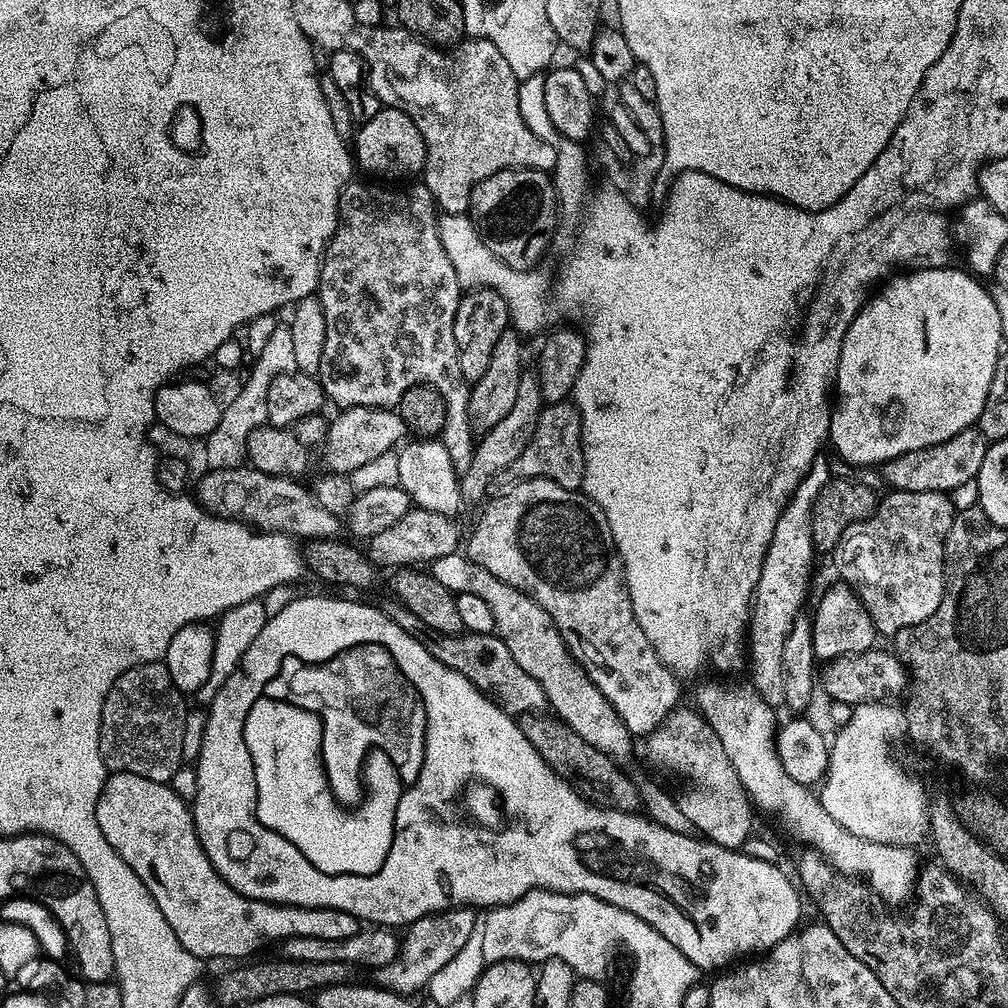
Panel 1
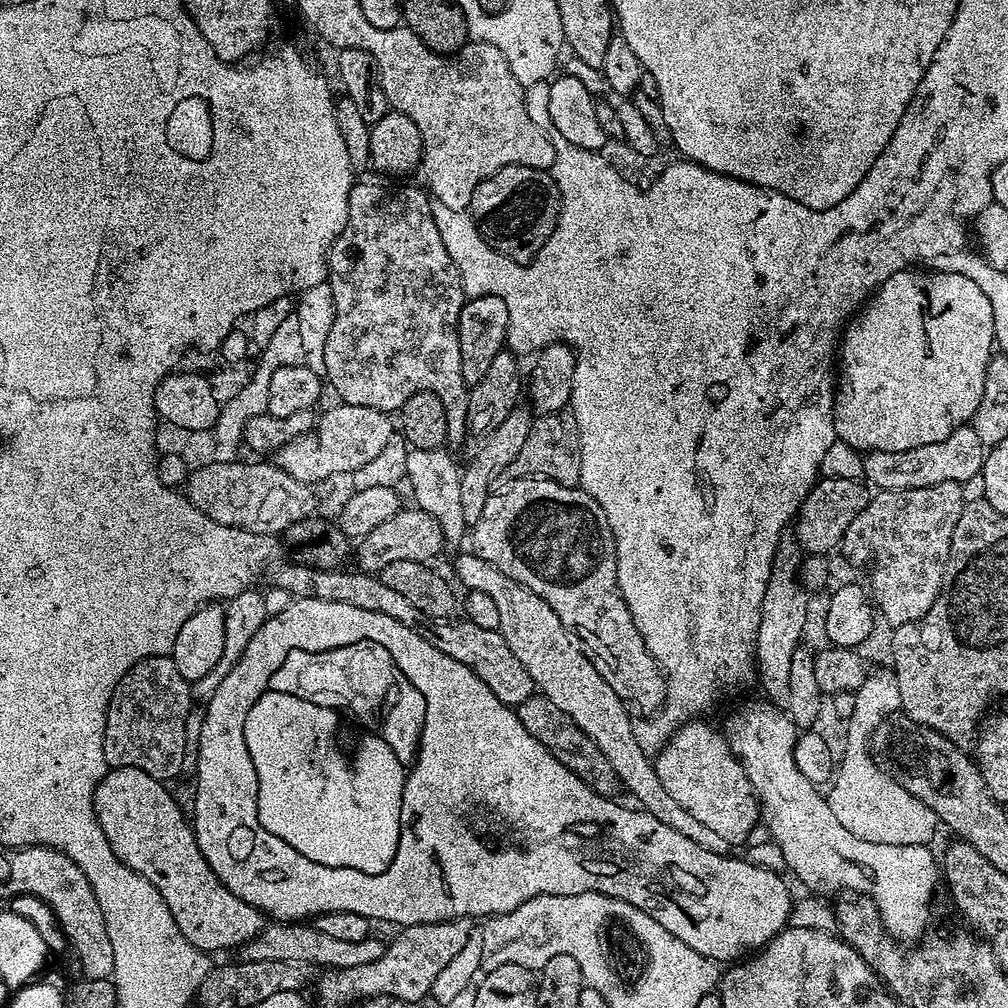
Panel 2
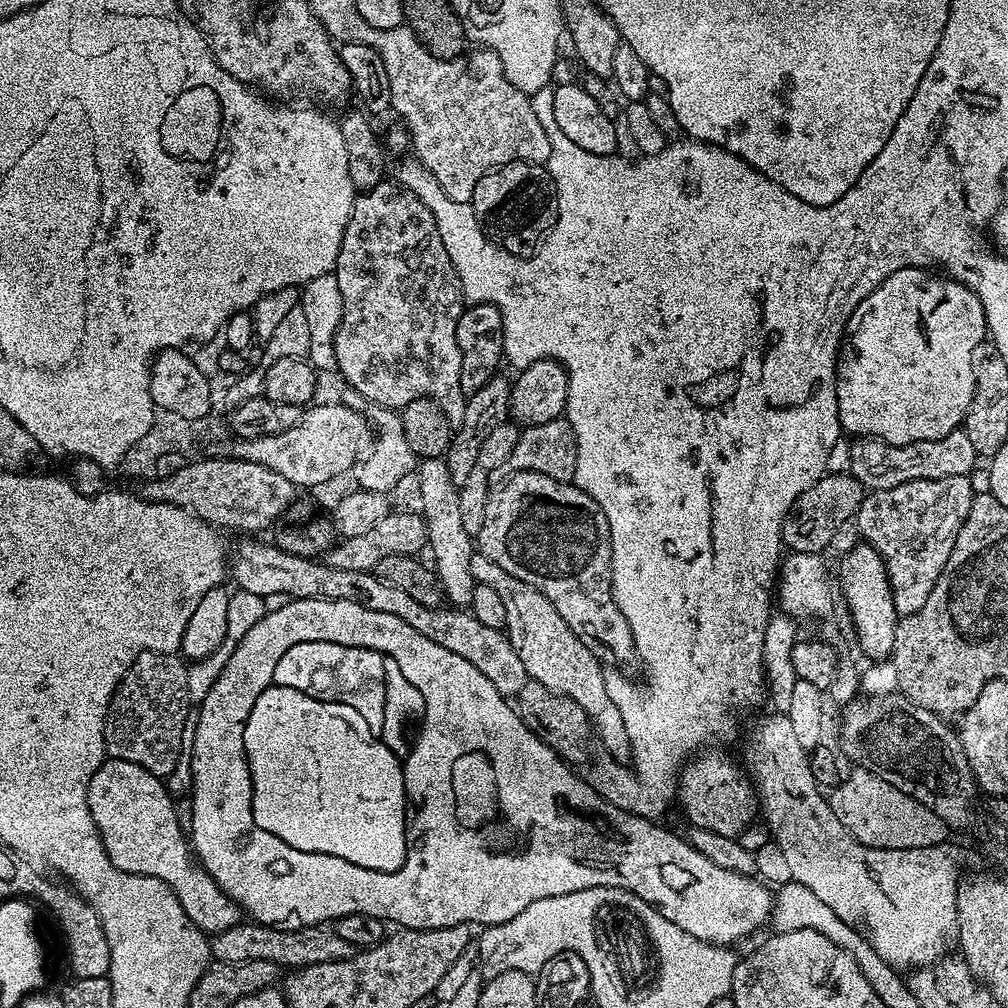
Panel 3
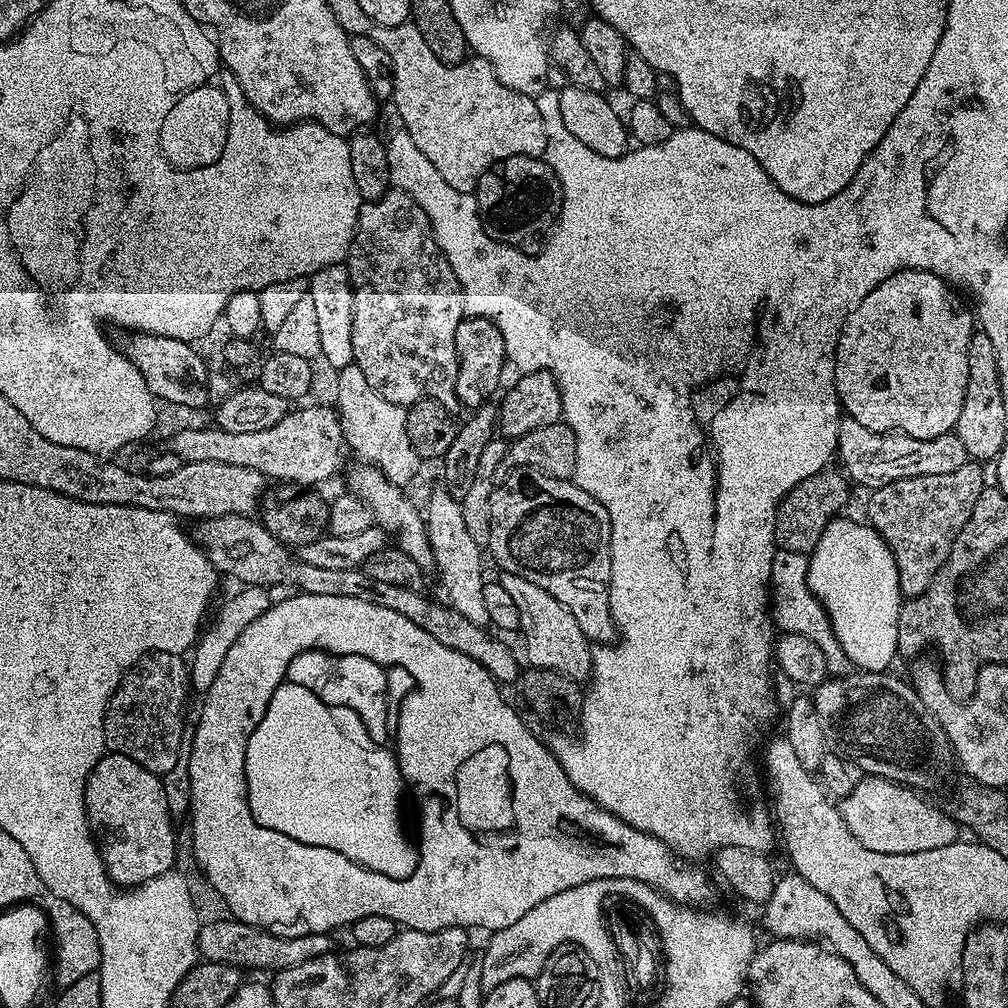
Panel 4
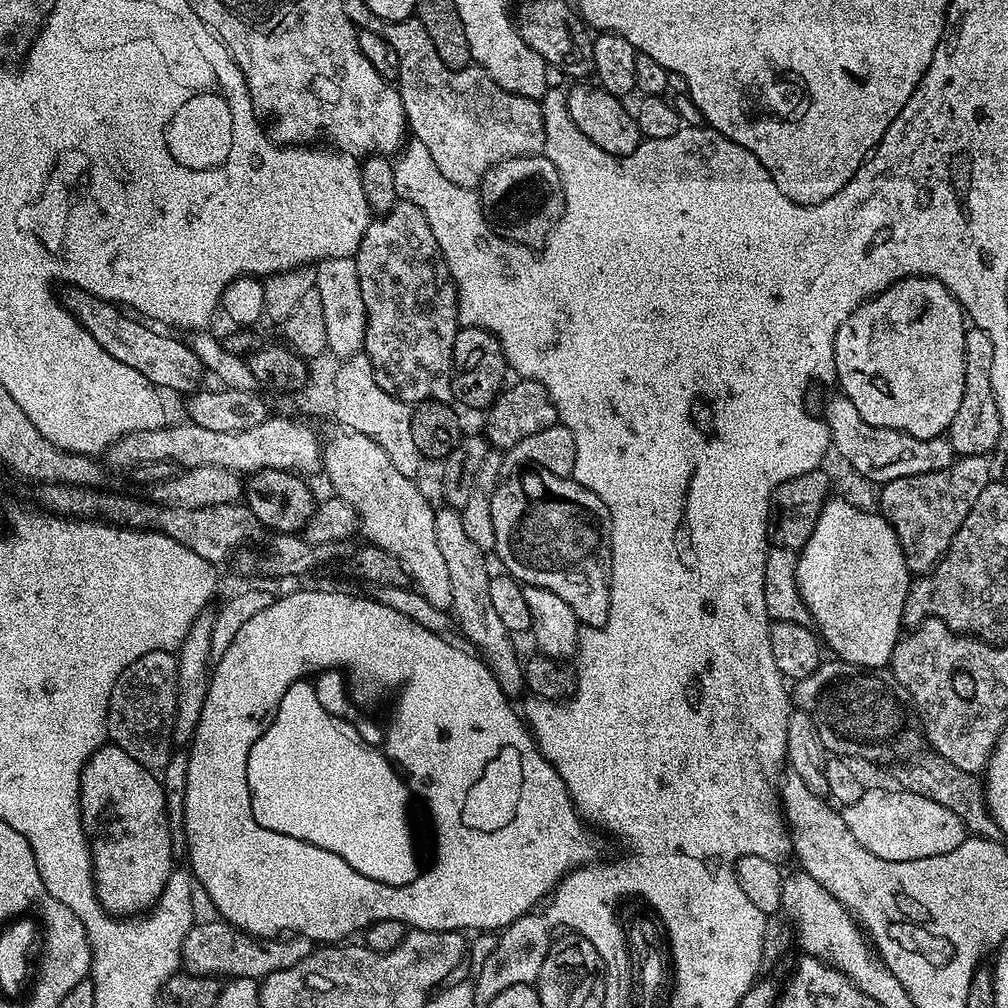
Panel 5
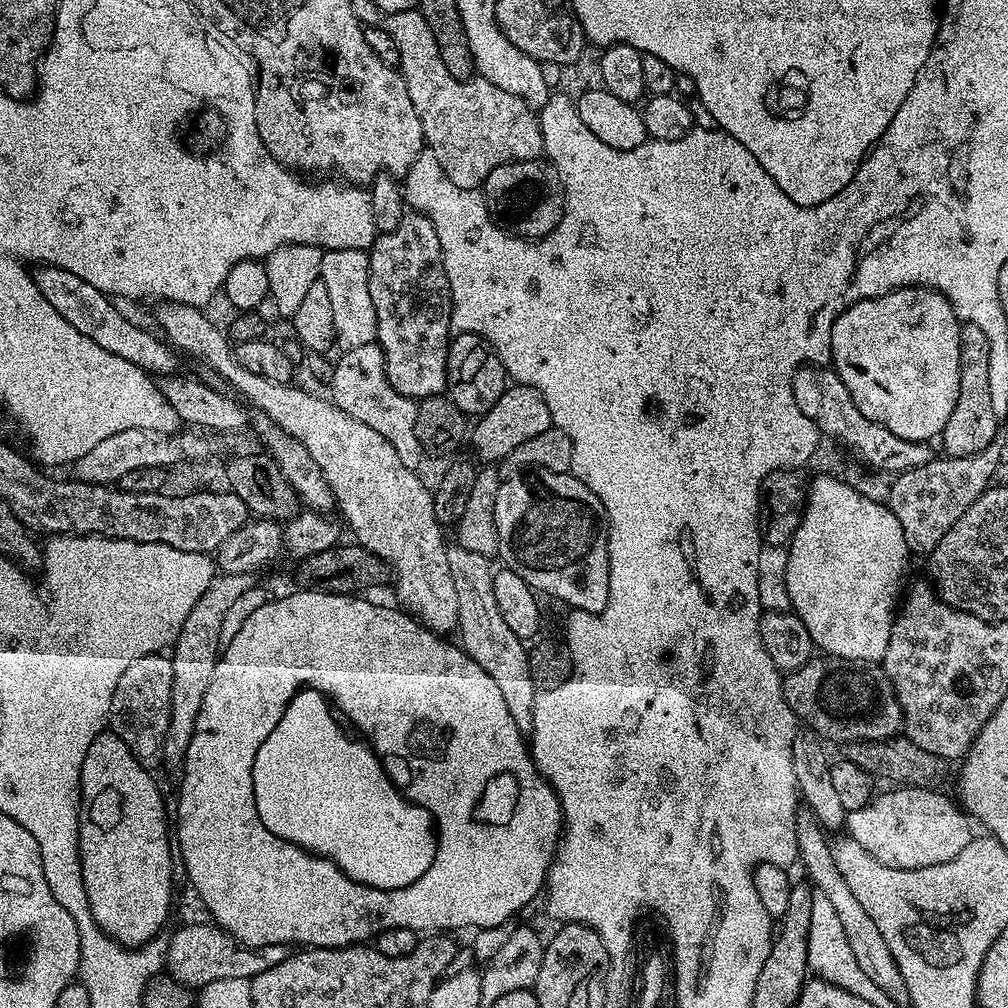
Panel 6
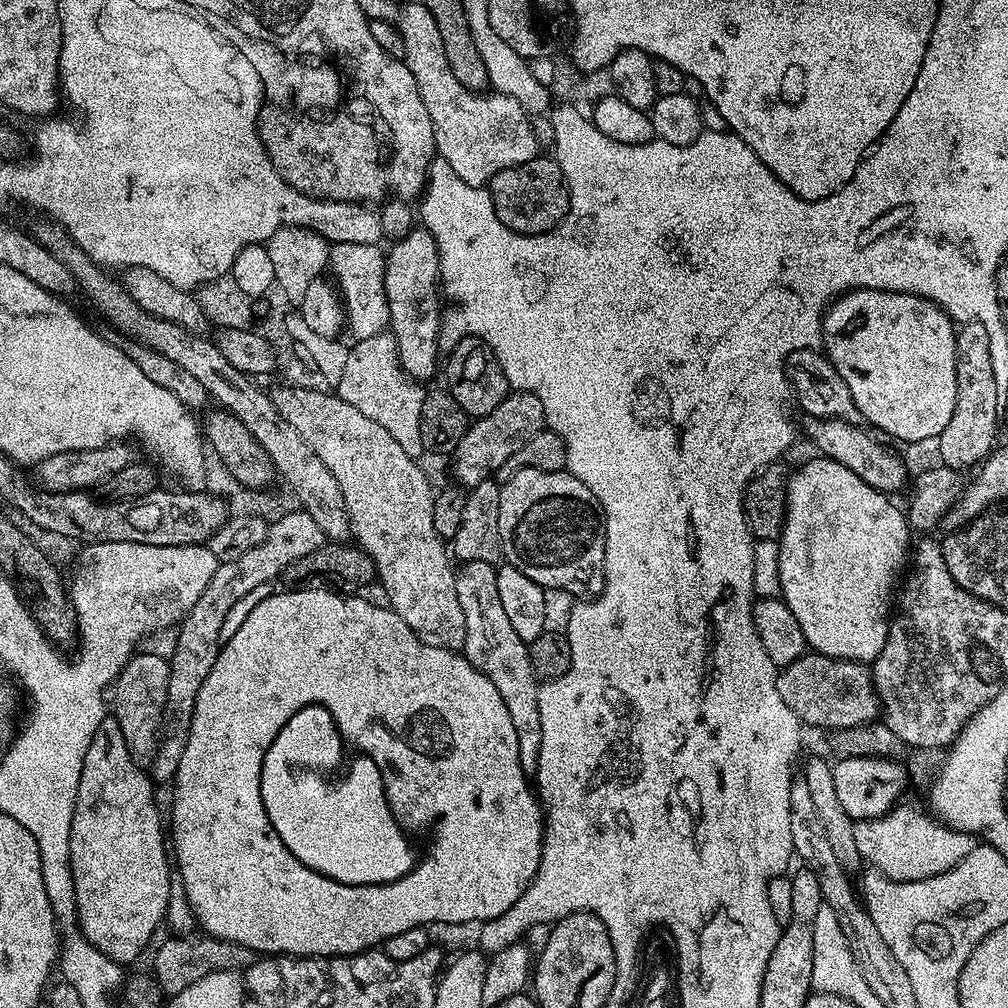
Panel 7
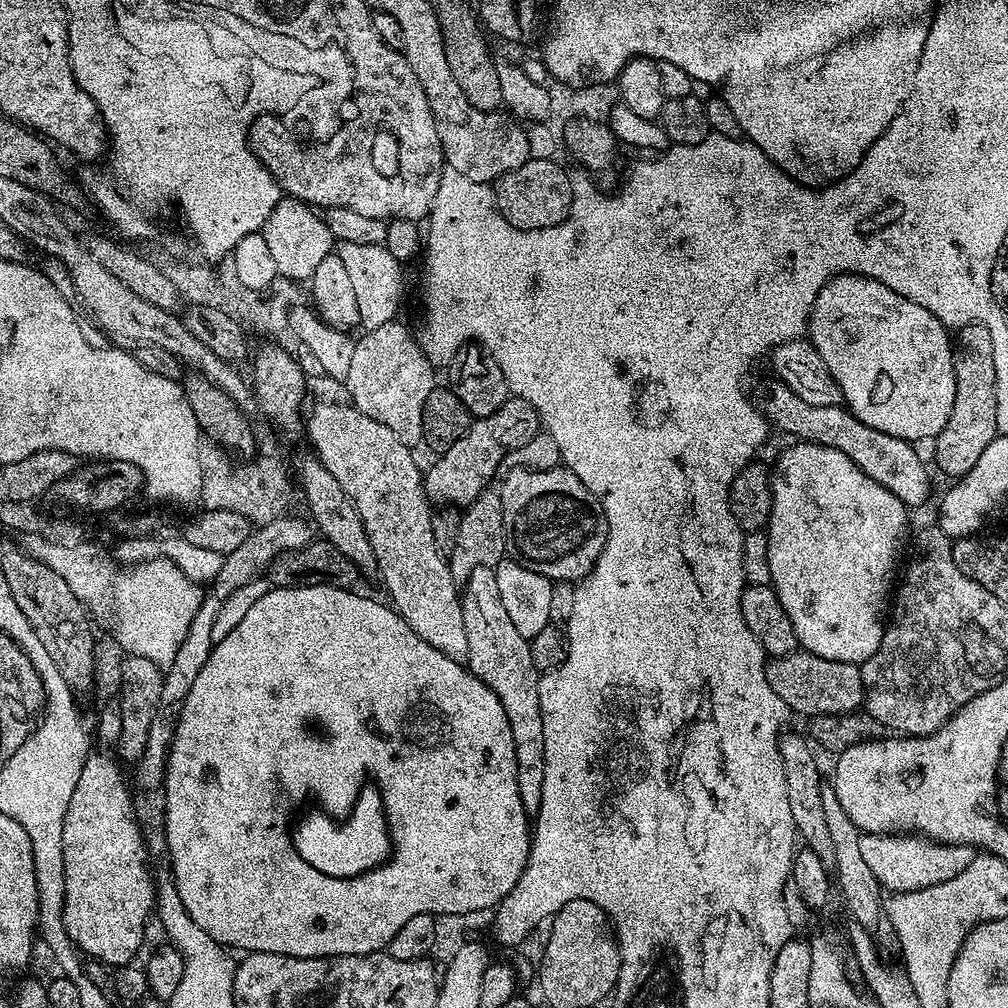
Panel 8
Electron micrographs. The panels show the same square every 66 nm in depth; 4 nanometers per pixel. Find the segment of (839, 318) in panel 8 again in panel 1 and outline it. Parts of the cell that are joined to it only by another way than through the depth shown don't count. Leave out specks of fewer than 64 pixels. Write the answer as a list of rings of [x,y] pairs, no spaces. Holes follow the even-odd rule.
[[[949,266],[947,268],[908,270],[903,274],[893,275],[865,303],[854,318],[854,322],[850,322],[850,330],[846,330],[846,338],[842,342],[842,354],[836,371],[834,407],[828,417],[828,440],[836,447],[837,454],[846,463],[883,466],[887,460],[898,458],[898,454],[910,454],[910,450],[938,446],[942,442],[954,438],[962,430],[973,427],[979,421],[982,406],[986,406],[986,394],[990,394],[990,382],[994,382],[994,370],[998,366],[998,358],[1006,342],[1002,338],[1002,318],[998,318],[998,306],[994,302],[992,292],[984,289],[980,285],[983,283],[971,271],[963,271],[959,272],[955,266]]]

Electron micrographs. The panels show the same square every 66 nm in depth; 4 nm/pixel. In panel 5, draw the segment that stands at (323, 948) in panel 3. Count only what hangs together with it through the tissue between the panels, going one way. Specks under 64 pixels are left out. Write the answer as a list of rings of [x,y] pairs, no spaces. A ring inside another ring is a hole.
[[[213,918],[205,924],[193,923],[190,934],[180,951],[182,968],[193,976],[215,976],[217,978],[250,978],[261,981],[264,977],[290,966],[298,966],[302,958],[314,951],[313,941],[295,934],[287,938],[260,938],[243,932],[227,920]]]

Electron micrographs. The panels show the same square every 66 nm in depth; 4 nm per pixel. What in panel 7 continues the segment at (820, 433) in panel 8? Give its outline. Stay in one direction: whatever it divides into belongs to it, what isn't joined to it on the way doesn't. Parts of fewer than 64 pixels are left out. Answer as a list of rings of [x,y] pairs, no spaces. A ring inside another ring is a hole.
[[[804,416],[804,428],[802,424],[802,432],[808,435],[808,440],[817,449],[815,450],[819,455],[824,456],[827,460],[834,462],[842,462],[842,466],[846,466],[846,470],[854,470],[854,474],[858,474],[858,478],[862,478],[862,482],[866,482],[870,486],[877,488],[879,492],[887,492],[889,494],[896,494],[895,492],[903,486],[907,485],[910,480],[908,476],[908,468],[904,465],[904,460],[898,453],[891,453],[884,450],[866,431],[862,430],[857,424],[850,424],[845,420],[823,420],[817,416]]]

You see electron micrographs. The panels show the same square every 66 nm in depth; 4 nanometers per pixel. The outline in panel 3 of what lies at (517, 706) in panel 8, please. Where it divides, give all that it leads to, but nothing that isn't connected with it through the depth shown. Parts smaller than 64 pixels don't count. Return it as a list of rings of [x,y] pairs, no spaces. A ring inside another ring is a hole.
[[[421,459],[418,464],[420,474],[420,505],[419,511],[426,522],[428,531],[427,547],[432,548],[432,556],[436,576],[442,582],[447,603],[452,606],[468,606],[472,603],[472,595],[477,582],[470,574],[470,562],[474,555],[474,537],[466,534],[462,526],[458,494],[460,489],[450,478],[450,470],[443,459]]]

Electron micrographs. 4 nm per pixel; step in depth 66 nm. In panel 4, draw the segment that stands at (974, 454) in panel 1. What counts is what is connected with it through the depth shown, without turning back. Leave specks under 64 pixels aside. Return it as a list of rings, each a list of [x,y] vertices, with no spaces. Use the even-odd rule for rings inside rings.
[[[847,418],[839,421],[836,430],[836,450],[838,460],[844,463],[843,471],[853,485],[861,484],[865,490],[873,490],[878,487],[886,486],[887,483],[894,482],[896,479],[914,478],[916,475],[943,474],[952,470],[958,470],[960,466],[970,460],[966,454],[966,446],[962,446],[962,438],[956,436],[955,431],[946,434],[938,434],[938,438],[910,438],[903,434],[893,434],[890,432],[875,432],[866,430],[858,422]]]

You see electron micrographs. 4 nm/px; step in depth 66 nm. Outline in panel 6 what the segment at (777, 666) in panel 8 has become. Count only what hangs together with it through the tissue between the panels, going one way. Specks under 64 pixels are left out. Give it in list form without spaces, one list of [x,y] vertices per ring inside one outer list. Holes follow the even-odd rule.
[[[814,658],[806,662],[806,666],[787,673],[783,677],[783,682],[784,697],[793,717],[797,721],[805,720],[813,728],[809,729],[825,741],[837,740],[837,745],[843,746],[858,740],[890,740],[901,731],[904,716],[900,712],[898,698],[894,694],[891,682],[884,677],[883,671],[875,667],[857,666],[855,663],[835,658]]]

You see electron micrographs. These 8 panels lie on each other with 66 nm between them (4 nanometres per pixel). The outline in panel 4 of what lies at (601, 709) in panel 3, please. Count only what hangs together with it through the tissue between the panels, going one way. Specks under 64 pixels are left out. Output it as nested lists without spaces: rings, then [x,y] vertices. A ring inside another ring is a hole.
[[[501,571],[498,576],[500,585],[508,591],[510,598],[514,598],[514,606],[518,606],[520,618],[519,635],[524,635],[524,656],[531,667],[545,668],[556,672],[560,676],[567,676],[569,680],[584,682],[592,674],[593,645],[582,634],[582,626],[574,622],[574,614],[554,594],[542,590],[542,586],[534,586],[524,576],[517,572]]]

